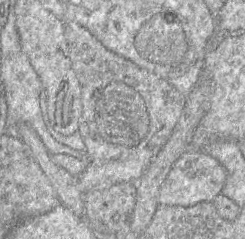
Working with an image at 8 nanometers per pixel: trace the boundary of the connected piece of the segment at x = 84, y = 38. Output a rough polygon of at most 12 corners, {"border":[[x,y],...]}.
{"border":[[64,24],[91,162],[158,152],[187,96]]}

